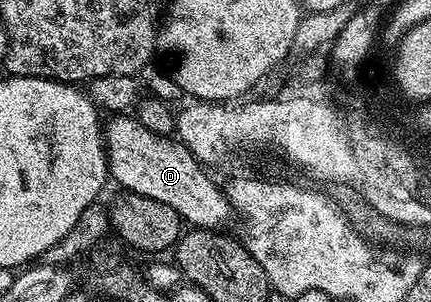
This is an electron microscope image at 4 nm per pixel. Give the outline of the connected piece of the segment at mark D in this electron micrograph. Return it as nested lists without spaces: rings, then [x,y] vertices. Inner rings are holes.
[[[121,113],[104,124],[105,155],[109,158],[109,179],[117,182],[121,189],[131,194],[149,197],[154,201],[161,201],[175,209],[186,224],[197,229],[224,228],[224,223],[231,219],[231,208],[228,194],[217,188],[217,183],[208,175],[206,168],[198,161],[188,146],[183,142],[176,143],[176,138],[159,133],[151,133],[136,117]]]

